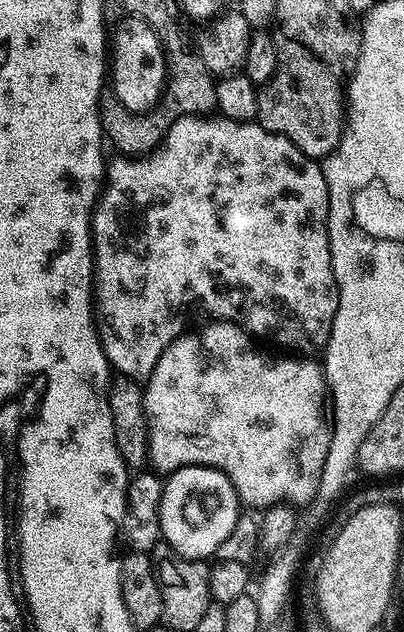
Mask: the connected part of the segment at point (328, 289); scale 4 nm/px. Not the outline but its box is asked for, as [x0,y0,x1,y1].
[92,114,338,380]

